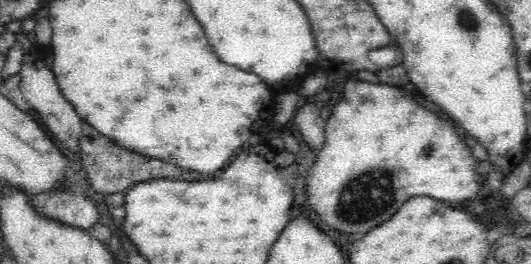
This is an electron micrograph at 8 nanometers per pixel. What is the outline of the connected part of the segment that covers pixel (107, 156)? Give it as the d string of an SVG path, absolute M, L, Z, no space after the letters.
M87 122L82 124L81 140L79 140L80 154L83 154L85 164L95 166L95 170L99 168L97 174L87 174L88 181L91 182L93 190L106 194L115 194L115 192L126 191L132 184L143 182L149 178L171 178L171 180L179 180L185 174L189 174L189 170L183 170L175 164L157 160L157 158L149 158L137 152L115 144L107 136L95 130Z

